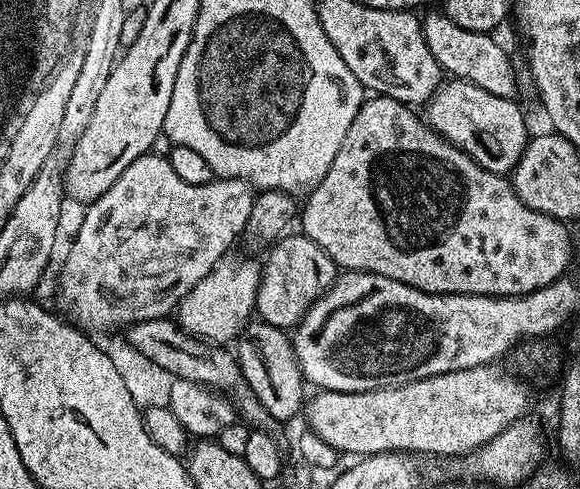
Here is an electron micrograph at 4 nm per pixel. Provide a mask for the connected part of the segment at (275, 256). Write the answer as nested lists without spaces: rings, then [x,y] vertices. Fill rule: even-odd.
[[[304,233],[296,234],[286,234],[268,248],[269,256],[263,259],[261,280],[257,290],[256,314],[262,322],[280,327],[284,331],[300,323],[302,317],[311,309],[311,305],[330,287],[339,274],[337,264],[331,257],[327,257],[327,253],[323,253],[323,249],[319,249],[319,245],[315,245],[315,241],[311,241]]]

